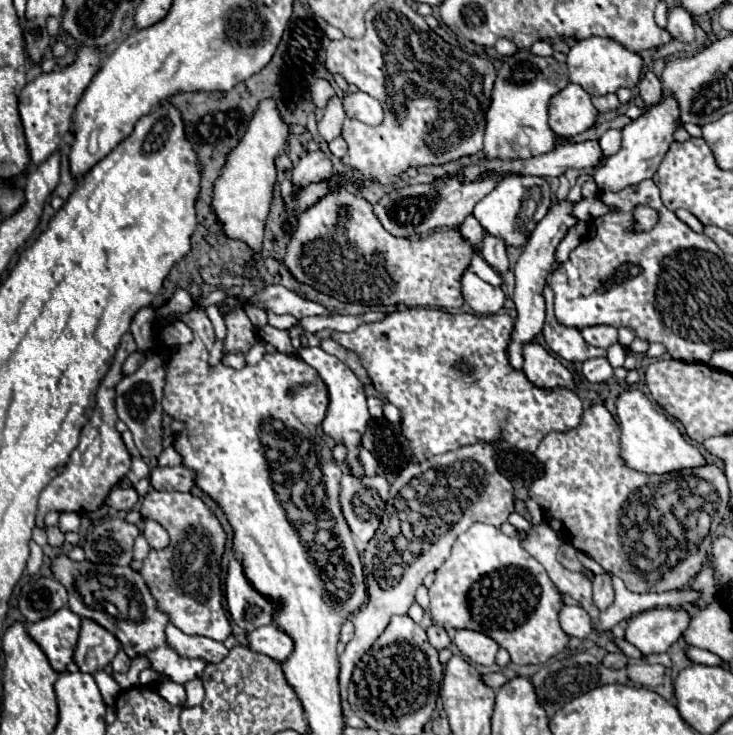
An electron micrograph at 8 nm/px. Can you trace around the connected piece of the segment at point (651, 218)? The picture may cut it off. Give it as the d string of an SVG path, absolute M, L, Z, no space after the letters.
M638 206L634 210L634 226L636 230L650 230L658 222L658 214L650 206Z

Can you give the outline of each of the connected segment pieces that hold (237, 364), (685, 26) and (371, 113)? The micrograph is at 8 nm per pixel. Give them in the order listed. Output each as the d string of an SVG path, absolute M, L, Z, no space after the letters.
M226 352L220 360L224 366L230 366L230 368L244 368L244 354L242 352Z
M676 6L674 10L668 12L668 26L666 26L666 30L672 34L674 40L678 40L682 44L692 44L696 40L692 16L680 6Z
M364 92L344 96L344 110L350 118L356 118L356 120L370 124L370 126L380 124L384 118L384 110L382 110L380 102Z

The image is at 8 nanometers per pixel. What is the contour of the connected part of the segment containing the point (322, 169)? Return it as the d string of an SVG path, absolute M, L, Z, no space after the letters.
M306 152L306 156L302 156L302 160L294 166L292 170L292 194L300 194L300 190L304 190L304 186L310 186L312 182L322 182L328 180L334 174L330 158L322 152Z

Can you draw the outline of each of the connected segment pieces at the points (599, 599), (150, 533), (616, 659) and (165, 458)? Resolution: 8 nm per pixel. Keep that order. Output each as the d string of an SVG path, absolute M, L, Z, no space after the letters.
M602 574L602 576L594 576L594 604L598 610L606 610L608 606L612 606L614 602L614 588L610 584L610 576Z
M144 518L144 528L142 528L144 538L152 548L164 548L168 544L168 532L156 522L156 520L146 520Z
M606 654L602 664L608 668L624 668L628 664L628 658L624 654Z
M168 446L162 450L158 458L158 466L178 466L180 464L180 454L176 452L174 446Z

